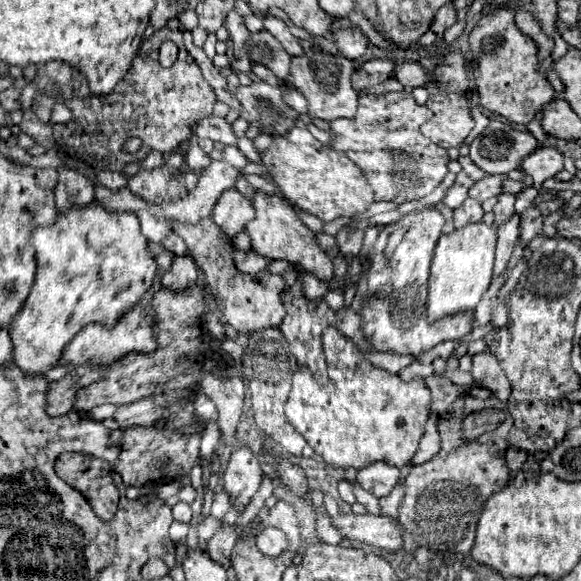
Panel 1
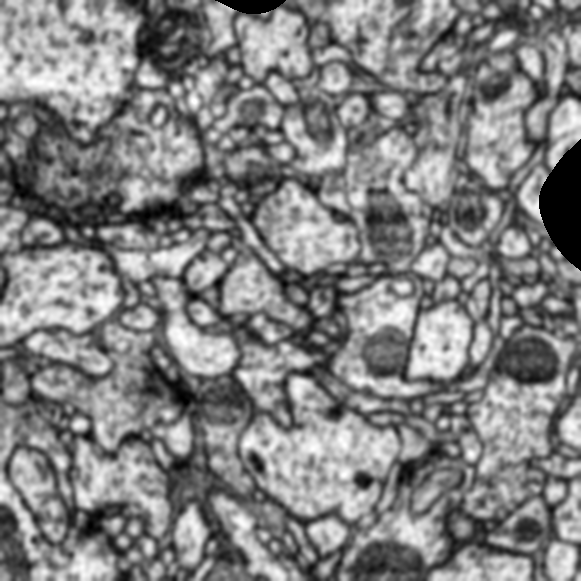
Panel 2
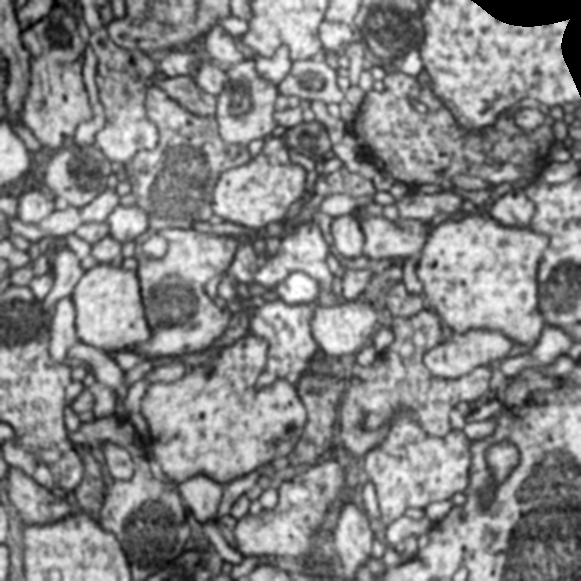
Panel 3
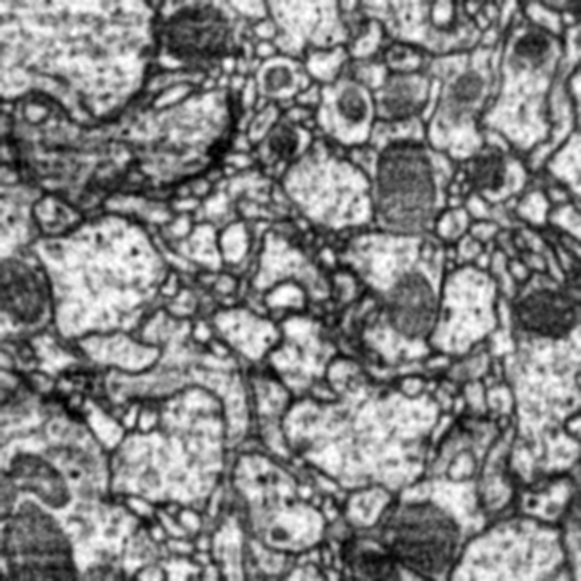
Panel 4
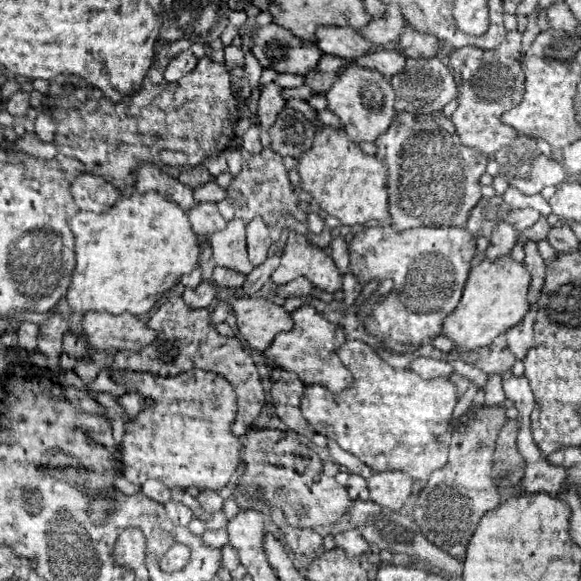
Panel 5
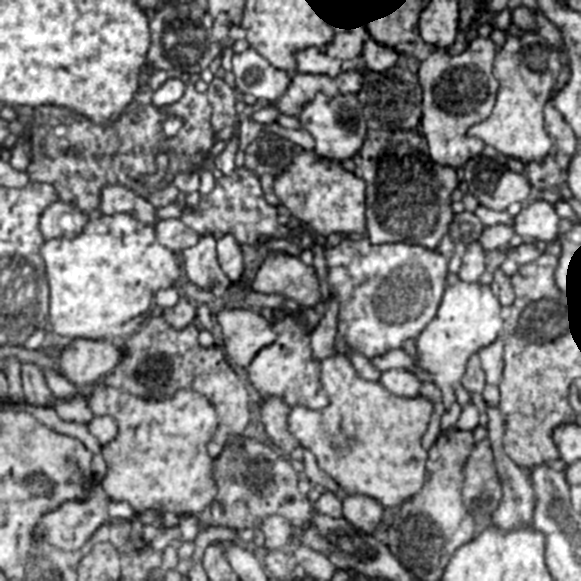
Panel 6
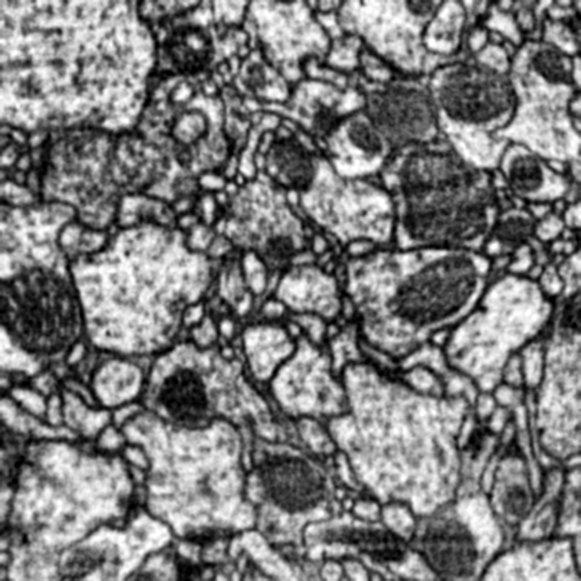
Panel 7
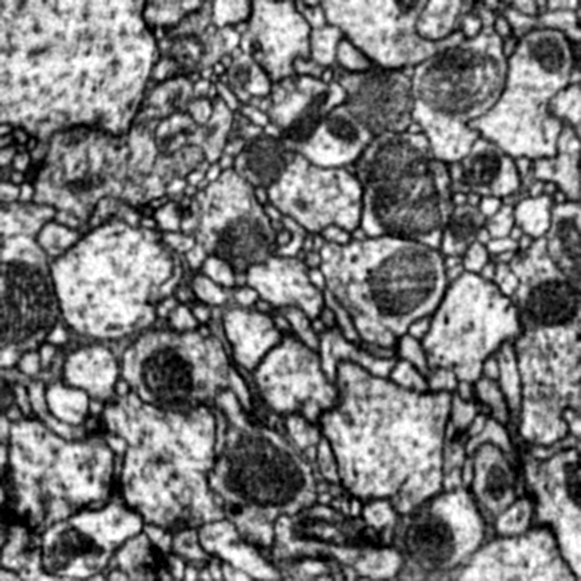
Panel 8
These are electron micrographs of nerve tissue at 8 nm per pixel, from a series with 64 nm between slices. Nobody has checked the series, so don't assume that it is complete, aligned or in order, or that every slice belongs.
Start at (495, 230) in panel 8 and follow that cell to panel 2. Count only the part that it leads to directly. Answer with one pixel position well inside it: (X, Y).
(458, 268)

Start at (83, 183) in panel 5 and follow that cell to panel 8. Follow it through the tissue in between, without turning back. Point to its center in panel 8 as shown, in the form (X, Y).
(56, 238)

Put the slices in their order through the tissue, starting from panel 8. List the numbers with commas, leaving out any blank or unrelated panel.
8, 7, 6, 5, 4, 3, 2, 1

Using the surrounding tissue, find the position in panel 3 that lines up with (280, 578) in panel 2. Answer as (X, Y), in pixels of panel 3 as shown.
(245, 541)

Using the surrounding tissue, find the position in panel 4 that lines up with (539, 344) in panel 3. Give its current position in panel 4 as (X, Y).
(52, 341)

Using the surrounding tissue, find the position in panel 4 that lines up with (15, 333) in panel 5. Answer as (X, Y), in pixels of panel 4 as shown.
(16, 363)

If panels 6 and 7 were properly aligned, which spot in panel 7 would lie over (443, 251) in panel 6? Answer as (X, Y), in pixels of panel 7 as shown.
(490, 246)

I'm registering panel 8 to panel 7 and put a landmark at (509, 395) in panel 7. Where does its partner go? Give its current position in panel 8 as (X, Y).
(489, 386)

